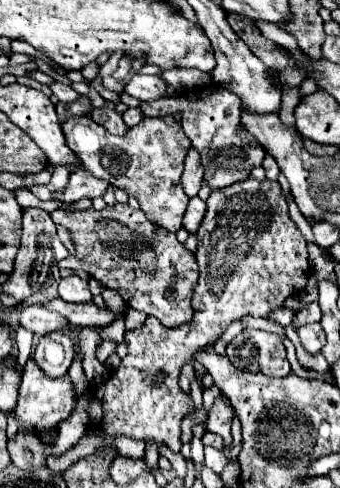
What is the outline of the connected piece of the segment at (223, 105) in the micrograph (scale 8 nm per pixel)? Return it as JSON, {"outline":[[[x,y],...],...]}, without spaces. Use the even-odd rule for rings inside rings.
{"outline":[[[223,86],[209,88],[209,94],[215,94],[215,134],[211,142],[211,154],[215,156],[211,160],[203,158],[205,160],[203,164],[223,164],[223,166],[207,166],[203,174],[203,182],[209,188],[219,190],[219,188],[227,188],[237,182],[245,182],[245,178],[251,176],[251,170],[263,164],[265,150],[257,142],[257,138],[253,138],[253,134],[249,134],[245,126],[241,124],[241,100],[229,90],[225,90]]]}

